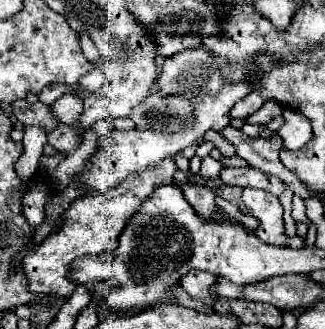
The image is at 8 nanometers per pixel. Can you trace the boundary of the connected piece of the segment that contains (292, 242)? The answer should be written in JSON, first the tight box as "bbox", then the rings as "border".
{"bbox":[241,187,305,249],"border":[[[245,187],[241,199],[243,199],[245,207],[251,211],[251,215],[255,219],[259,219],[259,227],[257,227],[255,235],[263,243],[277,245],[277,247],[289,247],[289,249],[303,249],[305,247],[303,237],[299,237],[299,235],[287,237],[285,235],[283,207],[273,193],[263,191],[263,189]]]}

